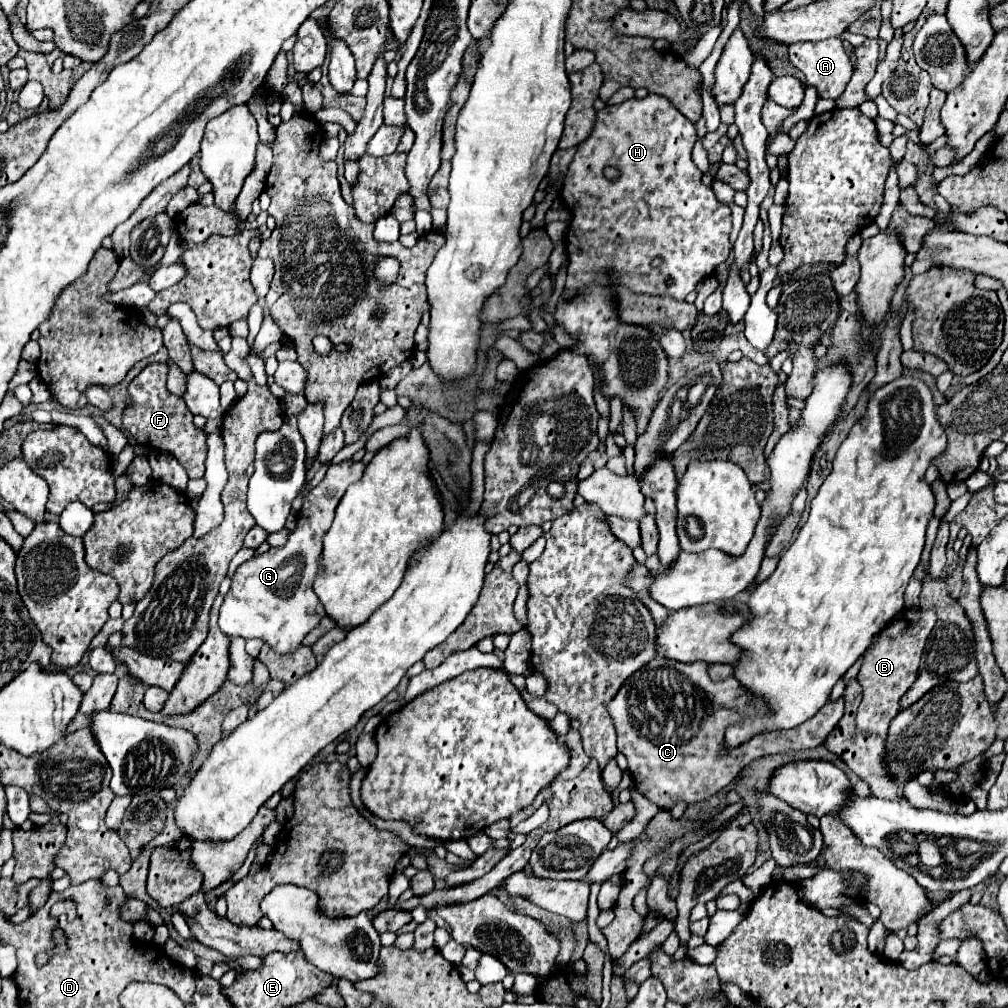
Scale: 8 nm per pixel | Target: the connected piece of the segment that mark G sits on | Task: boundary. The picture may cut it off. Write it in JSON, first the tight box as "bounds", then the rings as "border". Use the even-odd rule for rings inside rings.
{"bounds":[218,460,366,654],"border":[[[354,460],[332,464],[322,482],[304,496],[297,516],[296,530],[288,542],[282,548],[270,548],[266,554],[238,566],[232,578],[232,586],[224,596],[219,611],[218,626],[226,636],[262,638],[278,654],[282,654],[294,652],[304,636],[314,626],[318,626],[318,622],[324,618],[324,610],[318,596],[314,594],[312,582],[318,574],[322,536],[328,532],[334,520],[334,510],[346,488],[362,478],[364,468],[366,466],[362,462]]]}

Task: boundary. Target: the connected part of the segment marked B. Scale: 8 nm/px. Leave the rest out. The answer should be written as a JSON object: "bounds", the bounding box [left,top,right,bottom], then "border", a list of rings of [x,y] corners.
{"bounds":[856,608,936,738],"border":[[[902,608],[894,620],[878,634],[876,642],[864,654],[858,682],[862,684],[862,702],[858,706],[856,724],[862,730],[878,732],[878,736],[886,738],[886,728],[890,720],[900,712],[900,698],[914,684],[918,676],[920,658],[924,652],[924,644],[928,634],[936,624],[934,608]]]}

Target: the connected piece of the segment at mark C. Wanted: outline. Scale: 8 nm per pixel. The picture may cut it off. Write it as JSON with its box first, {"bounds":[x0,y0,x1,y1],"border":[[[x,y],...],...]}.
{"bounds":[608,656,844,810],"border":[[[656,656],[650,660],[644,668],[634,672],[634,676],[626,678],[626,682],[620,686],[618,694],[608,702],[608,712],[614,722],[616,734],[618,734],[618,752],[622,752],[628,760],[628,772],[636,790],[644,794],[648,800],[658,804],[660,808],[668,810],[672,804],[684,800],[684,802],[700,802],[714,794],[718,794],[722,788],[726,788],[738,772],[748,766],[752,760],[768,754],[778,754],[786,750],[810,750],[824,742],[824,738],[832,732],[836,722],[844,714],[842,698],[838,702],[828,702],[812,720],[806,724],[800,724],[792,730],[778,730],[778,732],[766,732],[754,736],[750,742],[726,750],[724,748],[724,732],[730,724],[736,724],[738,720],[744,720],[748,716],[766,714],[766,704],[762,700],[752,698],[746,690],[740,690],[738,680],[734,676],[726,680],[712,680],[706,672],[706,664],[678,664],[676,660],[666,660],[664,656]]]}

